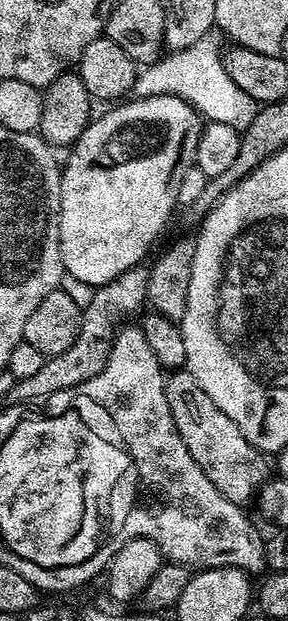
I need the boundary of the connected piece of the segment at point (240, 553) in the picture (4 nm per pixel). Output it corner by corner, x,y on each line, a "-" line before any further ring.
123,325
115,333
108,360
100,373
92,376
92,381
122,382
122,396
134,392
134,454
131,458
138,458
138,462
128,462
128,466
138,466
142,482
138,482
138,474
134,474
128,486
138,486
138,494
142,494
142,486
158,486
158,490
150,490
150,494
166,494
166,502
162,502
166,510
162,510
162,518
158,518
154,506
142,510
142,522
124,522
118,540
104,548
100,556
78,568
66,568
66,592
76,591
77,586
92,581
97,574
99,577
123,544
132,540
132,535
138,535
134,526
142,526
142,538
156,543
163,559
179,562
181,566
189,566
195,571
236,568
251,576
261,575
267,569
264,534
250,523
239,503
216,492
212,480
200,472
200,464
188,456
188,448
184,448
184,440
180,440
180,432
176,432
172,412
168,412
164,368
156,356
152,356
152,348
148,348
148,340
144,340
141,325
130,325

